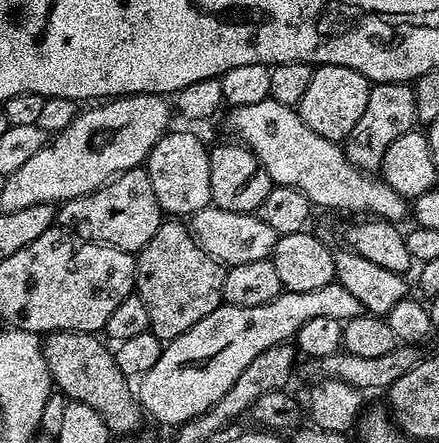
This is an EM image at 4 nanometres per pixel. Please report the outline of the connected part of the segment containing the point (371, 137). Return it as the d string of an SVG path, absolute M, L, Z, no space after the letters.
M382 82L372 86L370 100L366 100L366 112L362 112L362 120L350 132L343 143L344 154L359 170L376 172L384 165L386 150L406 132L416 125L416 92L411 85L403 82Z

